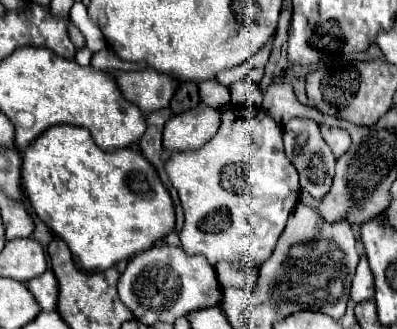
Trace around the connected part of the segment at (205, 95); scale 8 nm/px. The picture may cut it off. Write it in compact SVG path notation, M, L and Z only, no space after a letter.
M201 80L199 96L201 96L203 104L213 106L213 108L225 108L231 102L227 86L219 84L217 80Z

